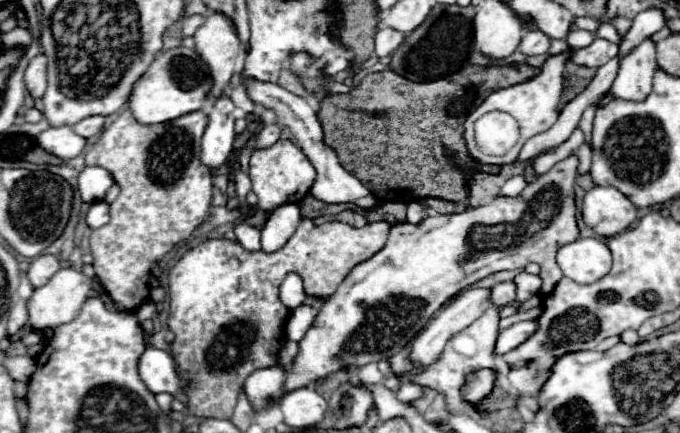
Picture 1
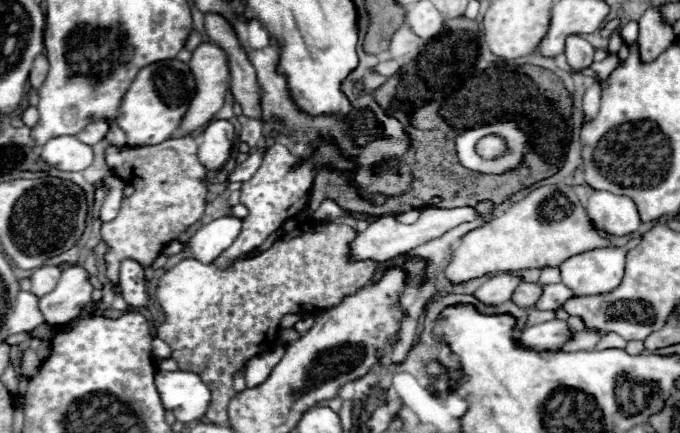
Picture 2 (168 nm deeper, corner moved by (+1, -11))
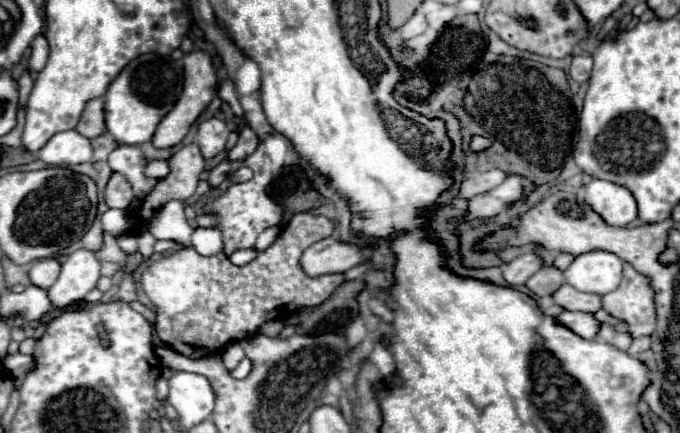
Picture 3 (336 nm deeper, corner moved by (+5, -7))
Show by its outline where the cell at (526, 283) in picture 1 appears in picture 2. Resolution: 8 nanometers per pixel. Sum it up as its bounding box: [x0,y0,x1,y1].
[536,284,572,310]

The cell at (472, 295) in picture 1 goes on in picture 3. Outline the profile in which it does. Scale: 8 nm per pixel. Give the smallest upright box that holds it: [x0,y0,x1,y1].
[504,252,542,286]

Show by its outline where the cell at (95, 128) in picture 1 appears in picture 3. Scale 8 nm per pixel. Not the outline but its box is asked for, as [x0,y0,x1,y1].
[76,98,106,138]

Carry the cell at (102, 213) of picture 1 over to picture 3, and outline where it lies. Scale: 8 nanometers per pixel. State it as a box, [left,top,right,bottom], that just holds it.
[104,172,134,208]

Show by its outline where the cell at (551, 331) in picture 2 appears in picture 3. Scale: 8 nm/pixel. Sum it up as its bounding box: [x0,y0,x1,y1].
[558,312,600,340]

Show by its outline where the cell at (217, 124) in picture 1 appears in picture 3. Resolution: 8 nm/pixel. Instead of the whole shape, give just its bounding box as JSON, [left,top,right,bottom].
[196,118,230,160]

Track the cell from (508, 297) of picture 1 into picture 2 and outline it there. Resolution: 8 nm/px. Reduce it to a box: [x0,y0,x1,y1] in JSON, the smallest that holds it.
[512,284,542,308]

